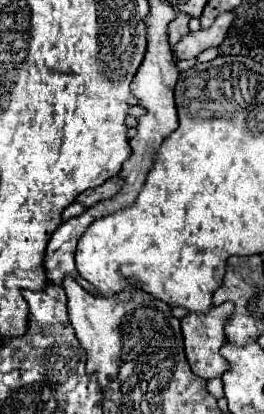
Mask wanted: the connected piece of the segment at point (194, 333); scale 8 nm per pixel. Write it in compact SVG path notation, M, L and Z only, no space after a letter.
M223 302L221 306L211 306L209 312L205 314L197 314L197 312L189 312L183 320L181 320L181 330L183 330L183 338L185 338L185 352L187 352L187 360L191 370L197 376L203 376L205 380L209 378L221 378L223 372L229 368L227 360L223 360L221 356L221 346L225 344L225 320L229 318L229 314L233 312L233 304L231 302Z

